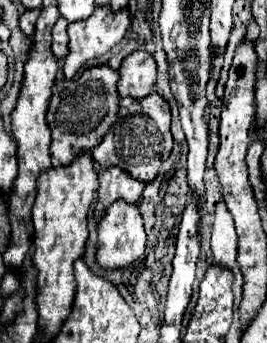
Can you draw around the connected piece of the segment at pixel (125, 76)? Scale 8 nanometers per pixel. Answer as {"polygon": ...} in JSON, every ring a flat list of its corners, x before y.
{"polygon":[[137,50,131,52,119,68,119,96,131,96,131,98,143,98,151,94,151,88,157,78,157,64,149,52]]}

